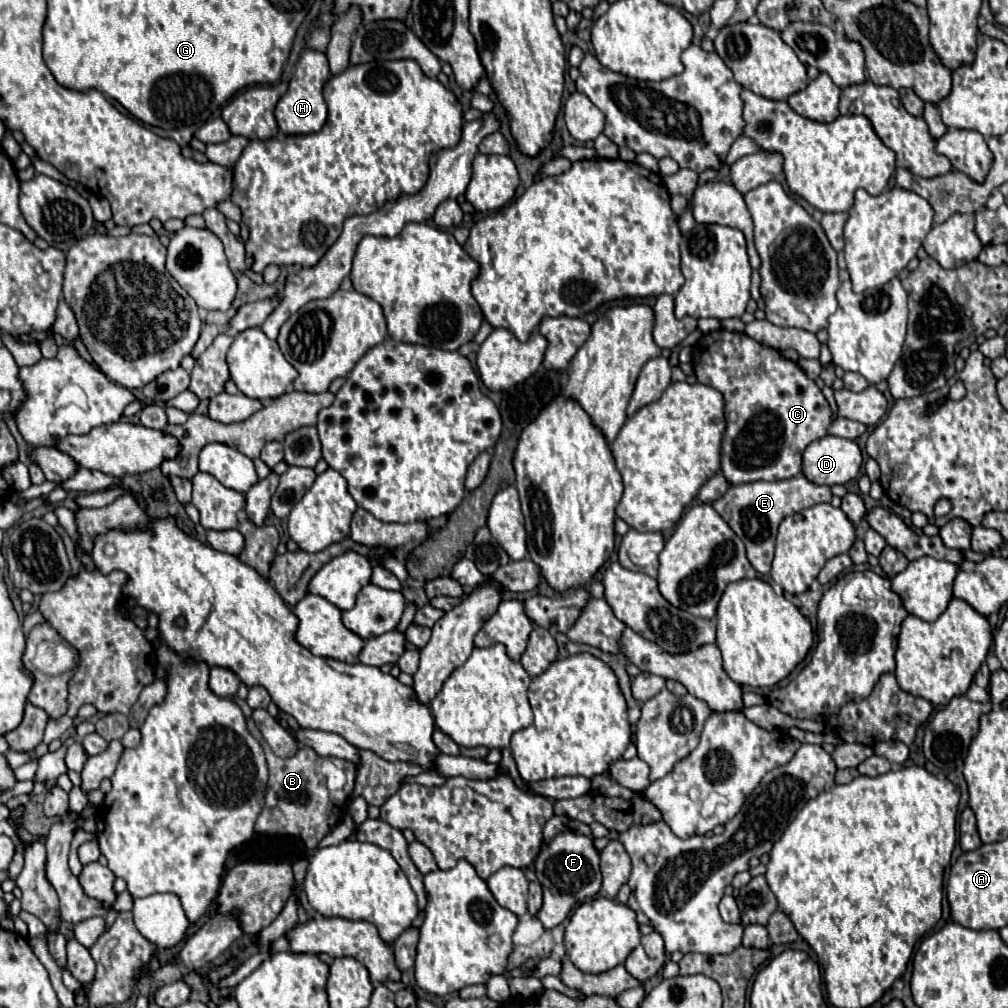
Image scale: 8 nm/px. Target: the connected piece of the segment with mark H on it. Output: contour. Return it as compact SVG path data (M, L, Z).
M305 49L295 67L295 81L289 81L287 93L279 99L275 107L275 119L279 131L285 135L307 135L315 133L323 127L327 119L327 105L323 99L323 85L329 79L329 65L325 53L317 53L313 49Z

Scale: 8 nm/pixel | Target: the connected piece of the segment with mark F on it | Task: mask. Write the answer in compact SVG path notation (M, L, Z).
M563 831L555 835L553 841L541 849L541 853L535 859L535 873L543 887L543 907L537 917L545 929L557 927L561 921L565 921L565 917L579 901L597 895L601 889L599 851L595 849L591 837L573 831Z

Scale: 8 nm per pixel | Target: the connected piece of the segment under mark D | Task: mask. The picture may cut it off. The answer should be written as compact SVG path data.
M833 435L811 441L801 457L801 471L815 485L843 485L857 477L863 463L855 441Z

